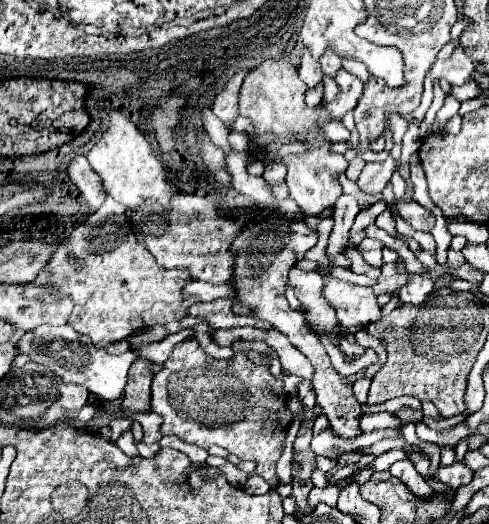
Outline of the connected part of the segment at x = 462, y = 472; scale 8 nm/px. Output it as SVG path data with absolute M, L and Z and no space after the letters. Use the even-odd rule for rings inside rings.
M455 462L453 466L439 466L437 474L435 474L435 480L443 482L443 484L449 484L451 488L459 488L463 484L469 484L473 480L473 470L467 468L465 464L459 464Z

